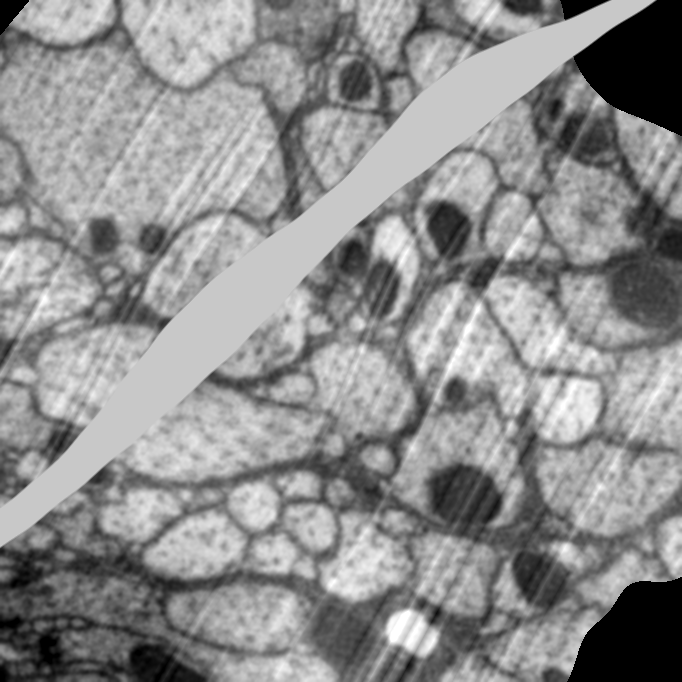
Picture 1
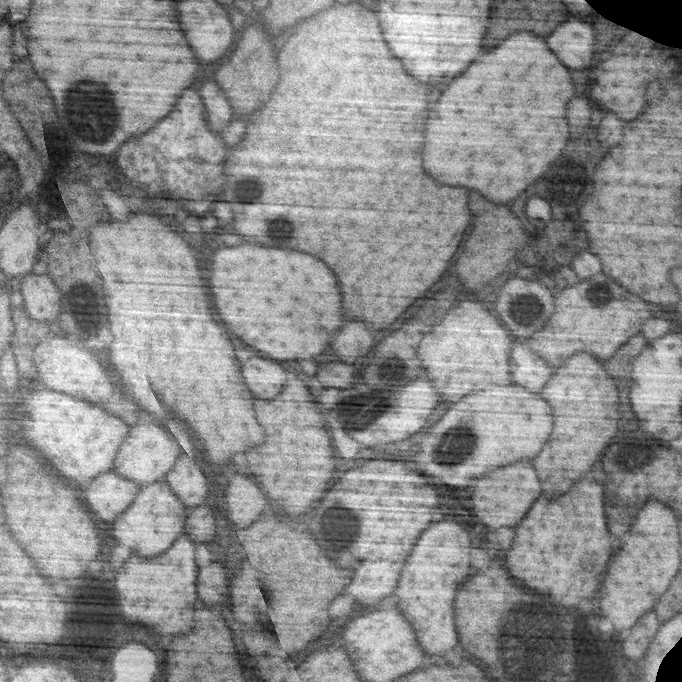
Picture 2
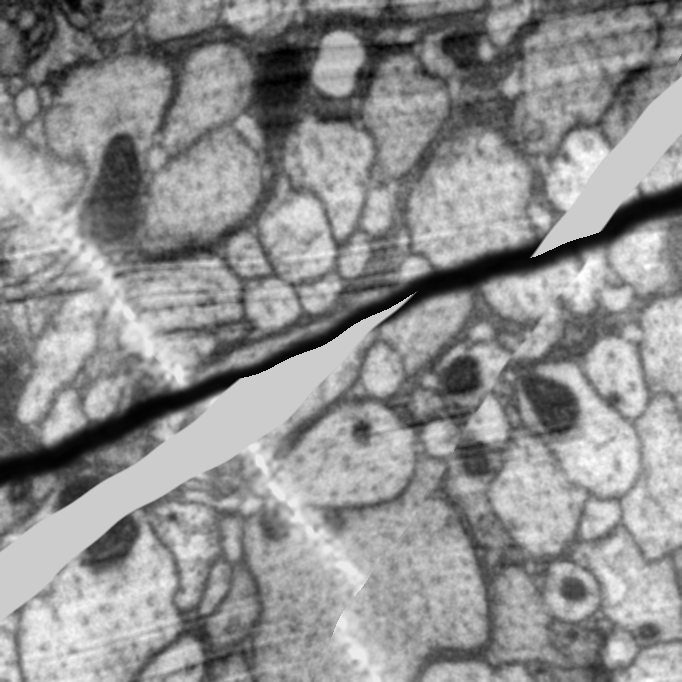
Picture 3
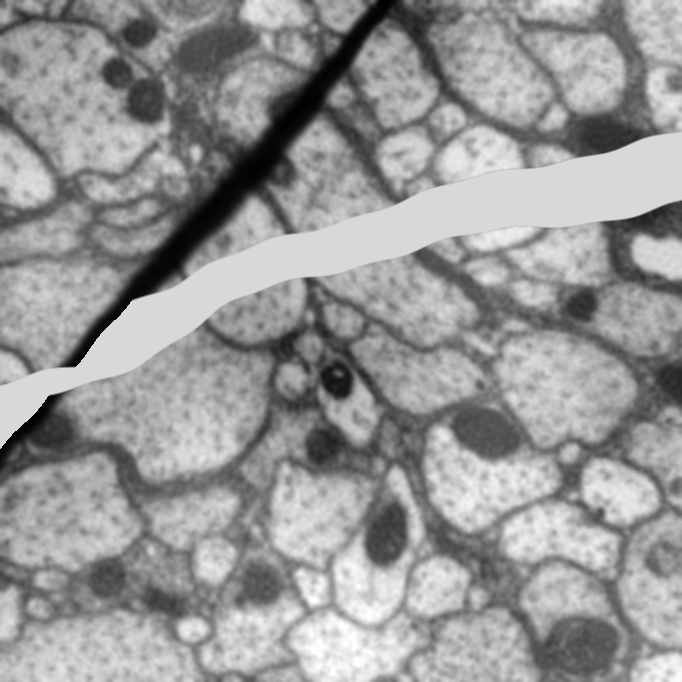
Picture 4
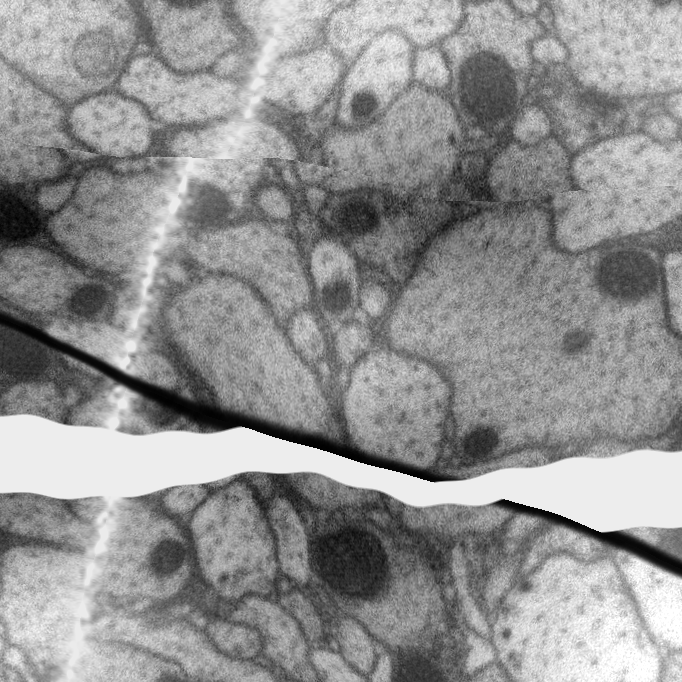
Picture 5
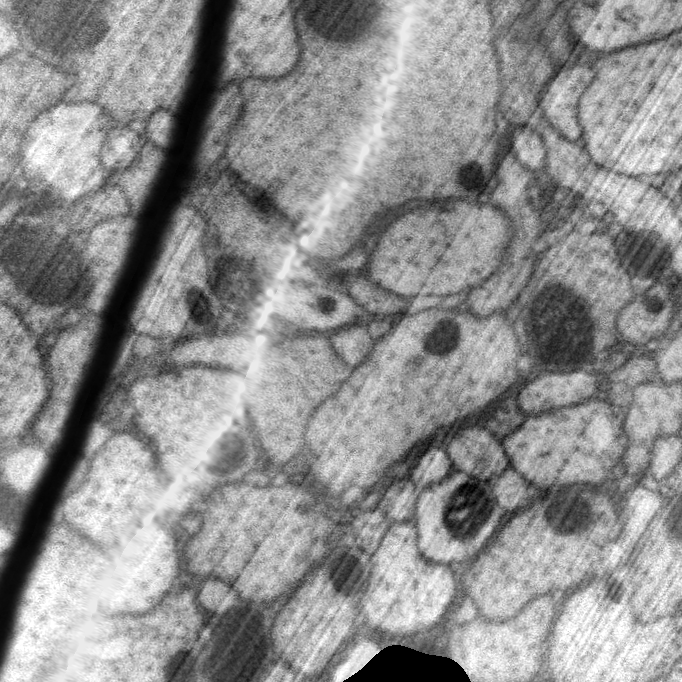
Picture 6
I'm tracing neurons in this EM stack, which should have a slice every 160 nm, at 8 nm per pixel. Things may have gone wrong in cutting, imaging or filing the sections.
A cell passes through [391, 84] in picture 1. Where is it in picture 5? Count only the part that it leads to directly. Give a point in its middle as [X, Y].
[430, 67]

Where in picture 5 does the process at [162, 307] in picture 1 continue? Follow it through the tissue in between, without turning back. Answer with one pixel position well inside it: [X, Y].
[395, 407]

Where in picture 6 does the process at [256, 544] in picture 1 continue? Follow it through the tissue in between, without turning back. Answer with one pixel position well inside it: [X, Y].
[511, 491]

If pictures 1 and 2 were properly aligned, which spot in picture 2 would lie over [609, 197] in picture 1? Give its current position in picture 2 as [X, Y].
[589, 545]

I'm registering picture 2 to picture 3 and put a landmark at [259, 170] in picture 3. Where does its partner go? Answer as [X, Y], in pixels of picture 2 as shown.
[90, 576]

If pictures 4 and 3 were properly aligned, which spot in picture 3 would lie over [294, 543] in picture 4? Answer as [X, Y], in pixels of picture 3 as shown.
[559, 503]

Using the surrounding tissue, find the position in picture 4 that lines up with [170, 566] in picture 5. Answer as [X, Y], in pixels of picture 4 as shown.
[459, 41]

